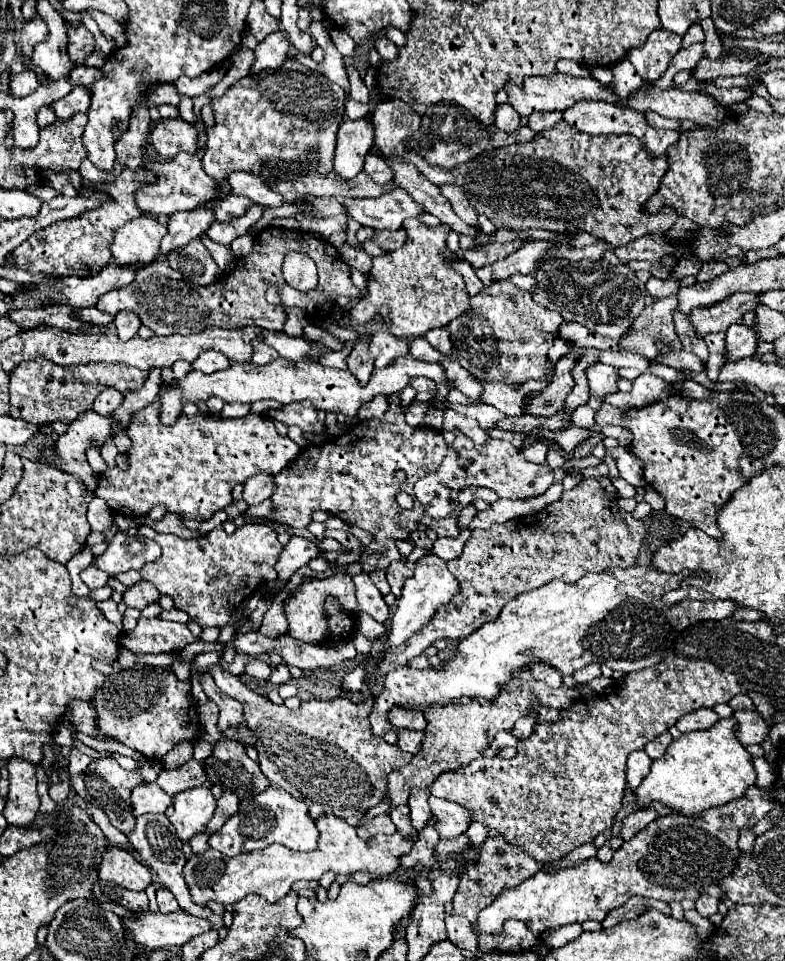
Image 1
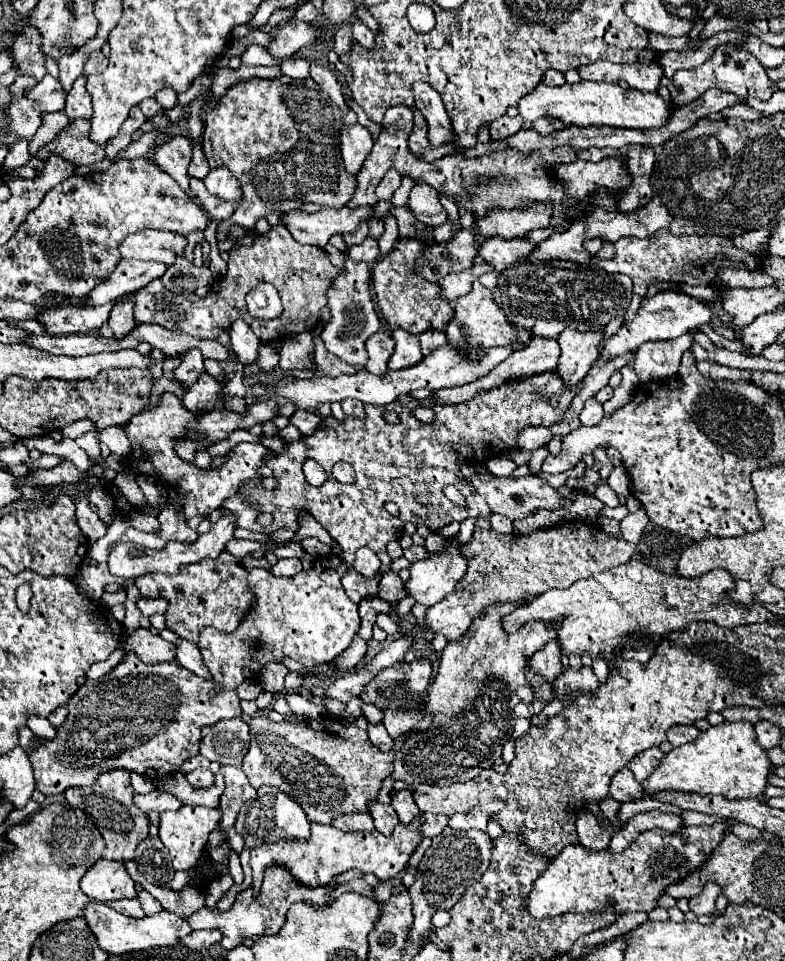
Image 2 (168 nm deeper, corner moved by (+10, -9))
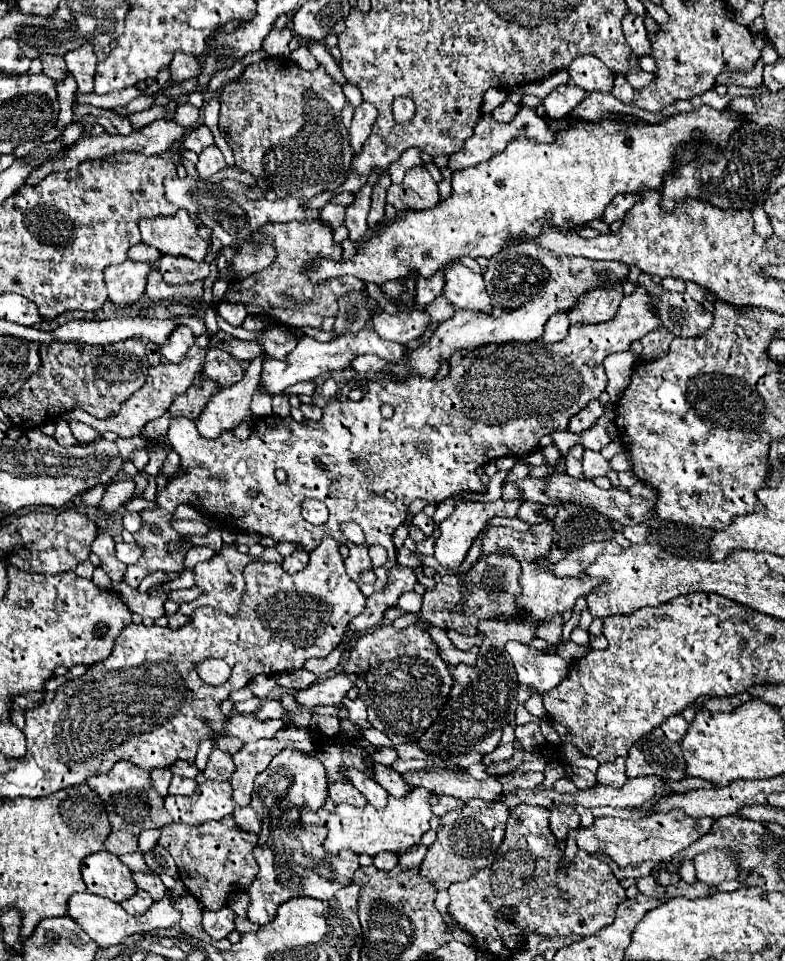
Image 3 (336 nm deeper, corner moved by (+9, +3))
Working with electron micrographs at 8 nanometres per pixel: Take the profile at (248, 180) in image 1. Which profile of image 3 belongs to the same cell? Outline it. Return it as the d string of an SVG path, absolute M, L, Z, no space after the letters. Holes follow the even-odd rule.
M209 146L199 154L199 162L195 164L195 170L201 178L209 178L213 174L217 174L219 170L225 168L225 160L223 154L217 146Z

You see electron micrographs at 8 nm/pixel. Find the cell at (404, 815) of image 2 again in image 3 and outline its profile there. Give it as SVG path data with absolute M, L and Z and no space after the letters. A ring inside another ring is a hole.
M371 764L371 772L373 772L373 780L377 784L381 784L389 796L393 798L403 798L403 794L407 794L411 790L411 786L407 786L401 778L399 772L395 772L393 768L389 766L383 766L383 764Z

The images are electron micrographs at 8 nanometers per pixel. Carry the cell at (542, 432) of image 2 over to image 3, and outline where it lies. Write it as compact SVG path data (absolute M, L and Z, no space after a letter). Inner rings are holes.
M569 430L555 432L555 434L551 434L551 436L553 436L553 440L557 442L557 448L559 448L559 454L561 454L561 458L563 458L563 460L565 460L565 456L569 454L569 450L571 450L573 446L577 446L577 444L583 444L581 436L575 436L575 434L571 434Z

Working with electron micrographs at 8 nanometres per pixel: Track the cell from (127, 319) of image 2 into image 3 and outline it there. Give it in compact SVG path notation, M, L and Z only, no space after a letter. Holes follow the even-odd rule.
M125 260L123 264L109 266L103 274L111 302L121 306L137 302L145 292L147 276L151 270L153 270L151 264L133 262L133 260Z

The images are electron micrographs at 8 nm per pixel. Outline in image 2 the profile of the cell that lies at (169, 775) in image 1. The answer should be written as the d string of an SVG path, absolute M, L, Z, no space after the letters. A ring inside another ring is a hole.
M194 770L194 772L186 774L186 780L194 788L208 788L214 784L214 772L212 770Z

